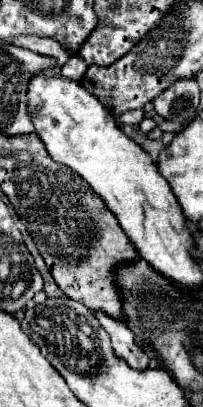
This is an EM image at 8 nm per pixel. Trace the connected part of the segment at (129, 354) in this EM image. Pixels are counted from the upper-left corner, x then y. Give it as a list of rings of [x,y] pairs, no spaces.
[[[94,310],[94,316],[96,316],[96,320],[100,320],[100,326],[110,334],[112,348],[116,350],[116,354],[120,358],[124,358],[136,370],[148,368],[150,358],[136,346],[134,334],[130,332],[130,328],[126,326],[124,320],[116,320],[116,318],[112,318],[104,312],[98,312],[98,310]]]

